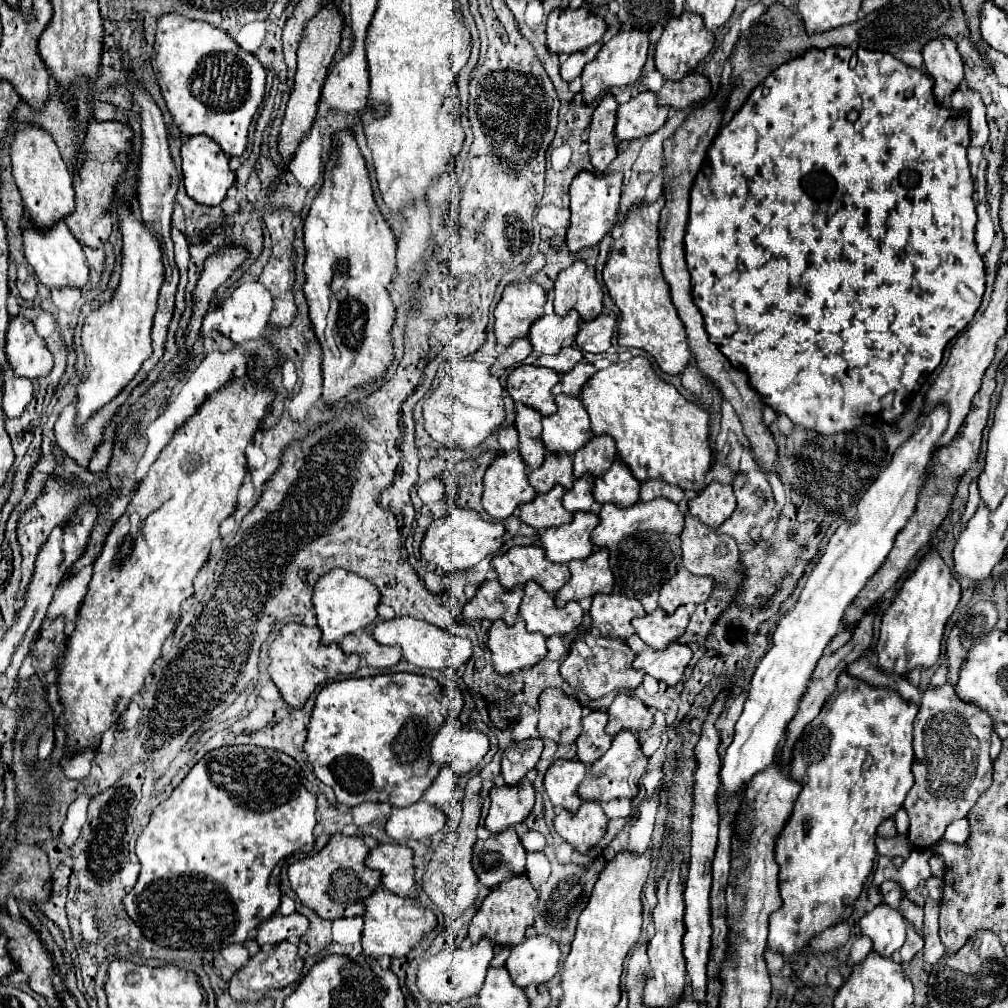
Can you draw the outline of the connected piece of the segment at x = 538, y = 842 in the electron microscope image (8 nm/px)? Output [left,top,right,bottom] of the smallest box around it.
[521,830,545,852]

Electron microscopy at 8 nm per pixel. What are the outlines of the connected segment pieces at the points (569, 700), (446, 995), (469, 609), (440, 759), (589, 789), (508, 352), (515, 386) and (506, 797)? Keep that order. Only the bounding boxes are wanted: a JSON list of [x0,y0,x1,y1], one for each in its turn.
[[539,688,581,744],[417,938,493,1004],[463,580,523,624],[431,718,487,776],[579,730,647,802],[491,338,531,372],[505,366,559,416],[485,778,535,834]]

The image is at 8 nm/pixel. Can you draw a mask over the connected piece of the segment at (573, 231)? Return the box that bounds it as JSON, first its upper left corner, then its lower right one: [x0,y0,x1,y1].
[567,170,621,254]

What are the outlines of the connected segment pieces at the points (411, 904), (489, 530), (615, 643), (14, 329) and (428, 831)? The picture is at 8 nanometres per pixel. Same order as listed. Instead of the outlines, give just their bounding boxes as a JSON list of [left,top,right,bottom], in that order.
[[361,888,437,958],[421,508,505,572],[561,634,645,698],[5,316,53,378],[385,800,447,842]]

